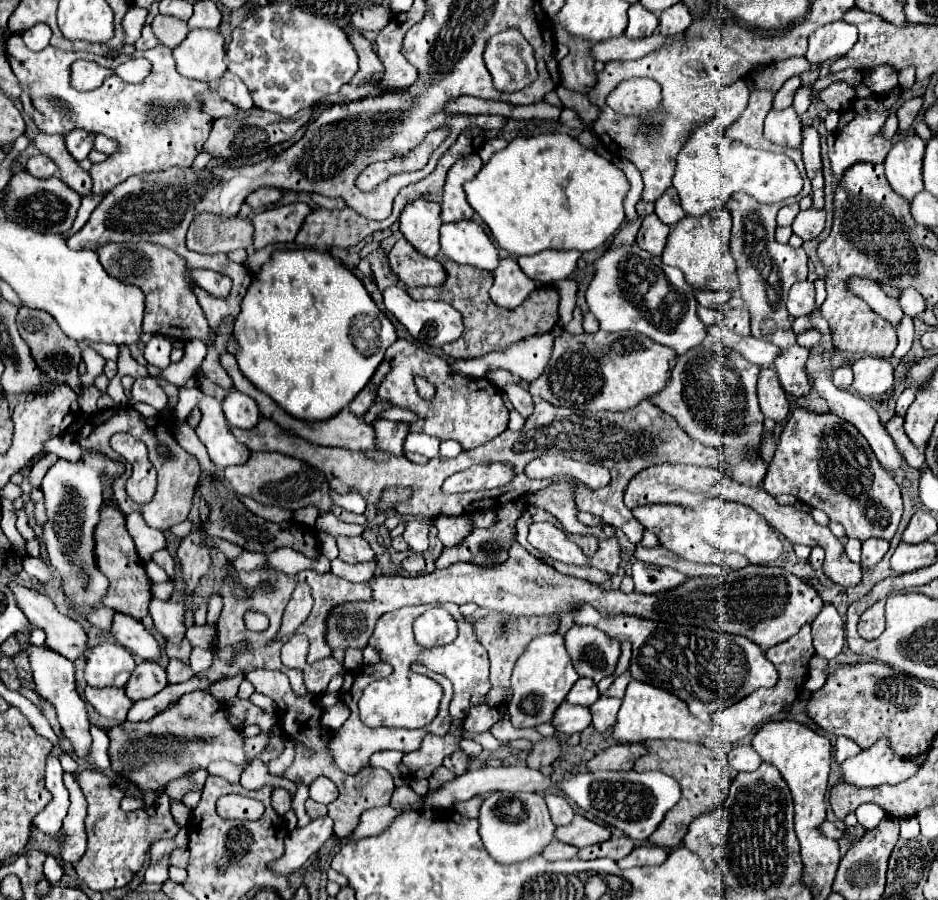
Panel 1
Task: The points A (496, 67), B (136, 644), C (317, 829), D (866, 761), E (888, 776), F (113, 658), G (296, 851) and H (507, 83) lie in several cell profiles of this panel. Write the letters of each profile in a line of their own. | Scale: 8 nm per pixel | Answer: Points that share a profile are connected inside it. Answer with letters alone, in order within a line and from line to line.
A H
B
C G
D E
F

